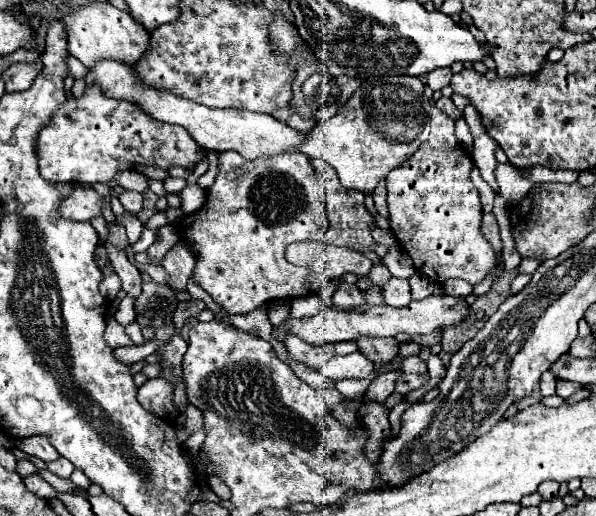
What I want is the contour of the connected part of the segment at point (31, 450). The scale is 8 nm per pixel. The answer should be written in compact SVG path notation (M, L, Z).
M32 436L32 438L22 438L16 442L16 446L20 450L24 450L30 456L36 456L44 462L52 462L58 460L60 454L56 452L56 448L50 444L50 440L46 440L46 436Z

